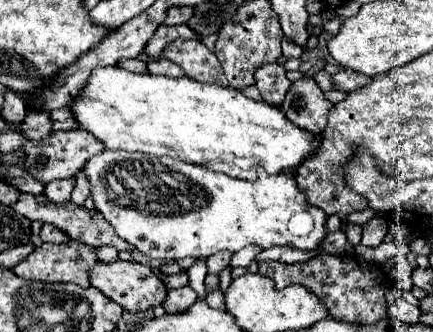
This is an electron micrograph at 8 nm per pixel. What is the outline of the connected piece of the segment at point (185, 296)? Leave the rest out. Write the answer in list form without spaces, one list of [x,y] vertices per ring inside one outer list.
[[[191,286],[167,290],[167,298],[163,302],[163,308],[165,308],[167,314],[177,314],[179,310],[187,310],[187,306],[191,306],[197,298],[199,296],[195,294],[195,290]]]

